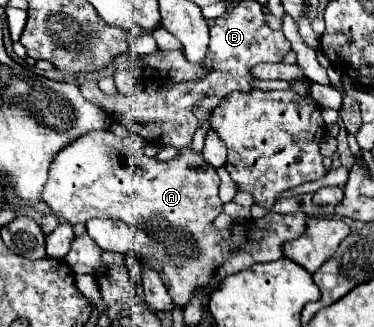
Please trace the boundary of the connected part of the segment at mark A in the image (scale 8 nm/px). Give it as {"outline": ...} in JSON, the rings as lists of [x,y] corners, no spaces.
{"outline":[[[95,130],[87,136],[81,136],[81,140],[75,140],[69,144],[69,148],[63,148],[63,152],[59,152],[53,160],[49,180],[43,190],[43,200],[57,218],[67,220],[69,224],[85,224],[91,218],[111,218],[133,226],[139,232],[139,240],[145,244],[139,248],[145,268],[161,274],[161,280],[169,288],[169,294],[179,308],[185,308],[199,294],[199,290],[203,290],[207,296],[215,292],[229,274],[247,270],[257,262],[279,260],[283,256],[283,244],[297,240],[305,232],[307,216],[303,212],[269,212],[265,218],[259,218],[251,226],[239,228],[243,232],[231,228],[219,232],[213,226],[213,221],[223,212],[223,203],[219,198],[220,179],[217,172],[203,162],[203,156],[195,154],[191,148],[181,148],[179,158],[161,162],[145,156],[143,146],[145,140],[141,136],[133,134],[129,138],[119,138],[111,130]]]}

